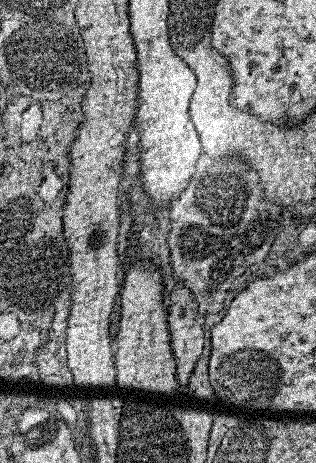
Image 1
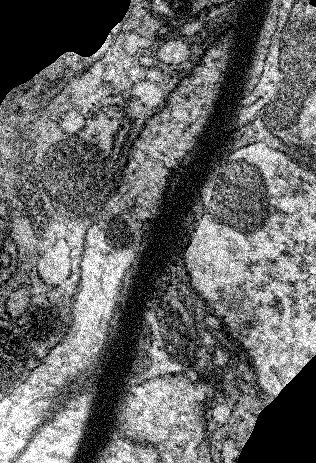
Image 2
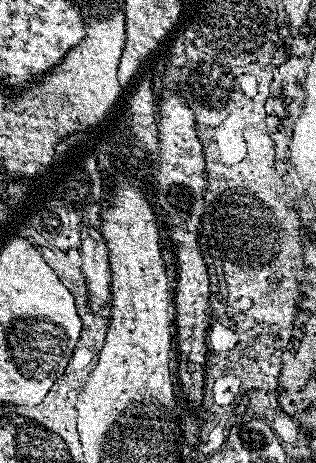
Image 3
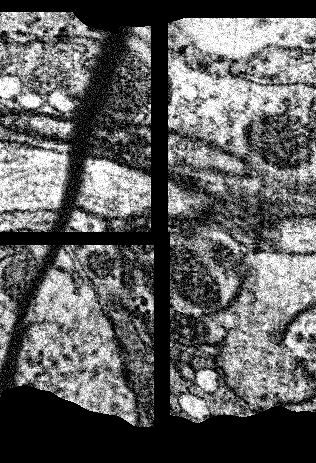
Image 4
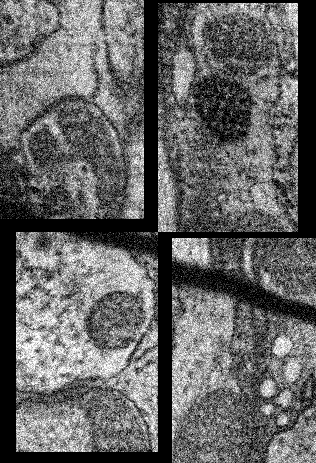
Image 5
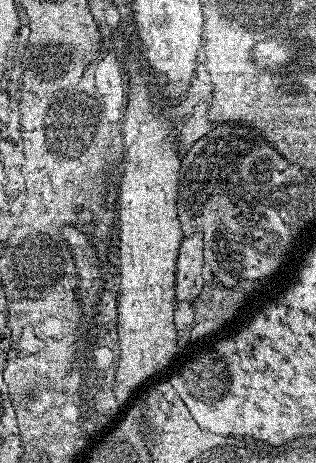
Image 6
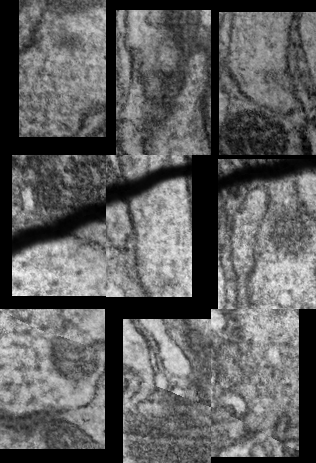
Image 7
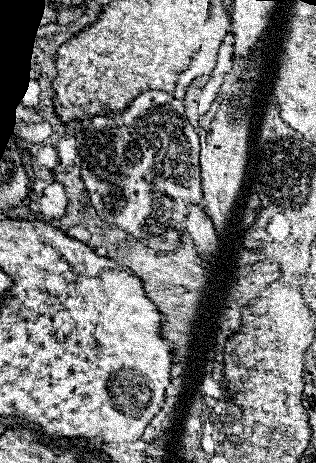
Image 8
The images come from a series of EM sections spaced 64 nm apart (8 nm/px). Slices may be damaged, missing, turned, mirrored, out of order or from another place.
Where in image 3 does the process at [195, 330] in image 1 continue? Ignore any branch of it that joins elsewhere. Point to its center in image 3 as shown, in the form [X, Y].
[95, 276]

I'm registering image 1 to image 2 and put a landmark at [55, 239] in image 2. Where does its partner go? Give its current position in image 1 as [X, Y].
[37, 207]

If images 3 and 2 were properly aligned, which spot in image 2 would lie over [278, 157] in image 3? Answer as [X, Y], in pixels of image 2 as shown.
[14, 222]

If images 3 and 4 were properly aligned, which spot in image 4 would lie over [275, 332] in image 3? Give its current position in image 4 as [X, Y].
[79, 49]

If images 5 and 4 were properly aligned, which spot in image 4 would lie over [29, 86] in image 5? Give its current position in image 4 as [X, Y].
[266, 319]

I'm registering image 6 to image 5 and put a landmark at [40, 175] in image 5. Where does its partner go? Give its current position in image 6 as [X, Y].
[263, 206]

